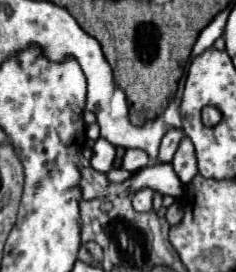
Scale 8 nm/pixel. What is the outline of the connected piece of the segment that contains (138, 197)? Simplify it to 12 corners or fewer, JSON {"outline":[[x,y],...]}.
{"outline":[[140,189],[132,197],[136,213],[152,209],[152,189]]}

